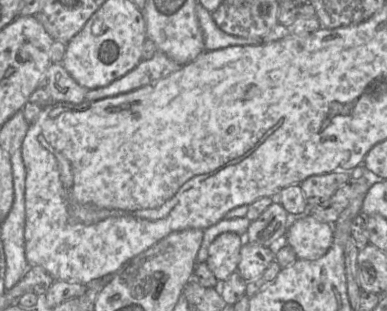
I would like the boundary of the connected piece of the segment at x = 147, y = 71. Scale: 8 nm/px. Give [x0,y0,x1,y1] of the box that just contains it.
[85,51,181,101]

